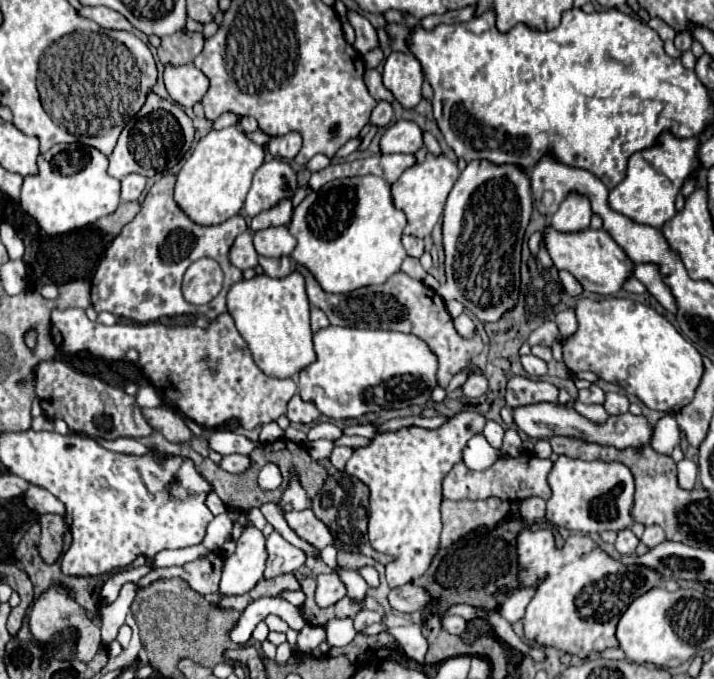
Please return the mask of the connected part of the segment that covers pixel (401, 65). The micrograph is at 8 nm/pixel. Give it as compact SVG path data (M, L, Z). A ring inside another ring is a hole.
M392 52L384 60L384 86L404 108L414 108L422 100L422 66L410 52Z

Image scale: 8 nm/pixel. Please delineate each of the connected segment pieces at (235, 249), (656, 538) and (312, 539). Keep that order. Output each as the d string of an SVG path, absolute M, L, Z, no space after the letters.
M244 232L236 238L236 242L232 246L232 264L238 266L240 270L248 270L248 268L258 266L258 254L252 246L252 234L250 232Z
M646 526L642 538L640 538L648 548L654 548L656 544L662 544L666 538L664 538L664 532L660 526Z
M282 510L282 516L288 522L288 526L314 548L322 550L328 544L332 544L332 532L328 532L328 528L324 528L324 524L316 520L312 510L304 510L304 512L284 512Z

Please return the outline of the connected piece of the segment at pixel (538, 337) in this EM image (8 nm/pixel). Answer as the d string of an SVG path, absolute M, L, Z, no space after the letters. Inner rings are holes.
M548 320L548 322L544 322L542 326L538 326L538 328L530 334L528 344L530 344L530 346L534 346L534 344L540 344L540 346L550 346L550 344L552 344L558 336L560 336L558 326L556 326L552 320Z

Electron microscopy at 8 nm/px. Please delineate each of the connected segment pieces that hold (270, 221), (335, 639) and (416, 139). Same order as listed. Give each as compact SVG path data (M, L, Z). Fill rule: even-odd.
M284 200L284 204L278 204L268 212L260 212L260 216L254 216L250 222L250 230L258 232L270 226L286 226L290 218L292 218L292 204L290 200Z
M334 620L330 624L326 624L326 638L330 646L346 646L354 640L356 630L352 628L352 620Z
M410 120L394 122L384 130L380 138L382 154L396 154L396 152L414 154L420 146L422 146L422 130Z

